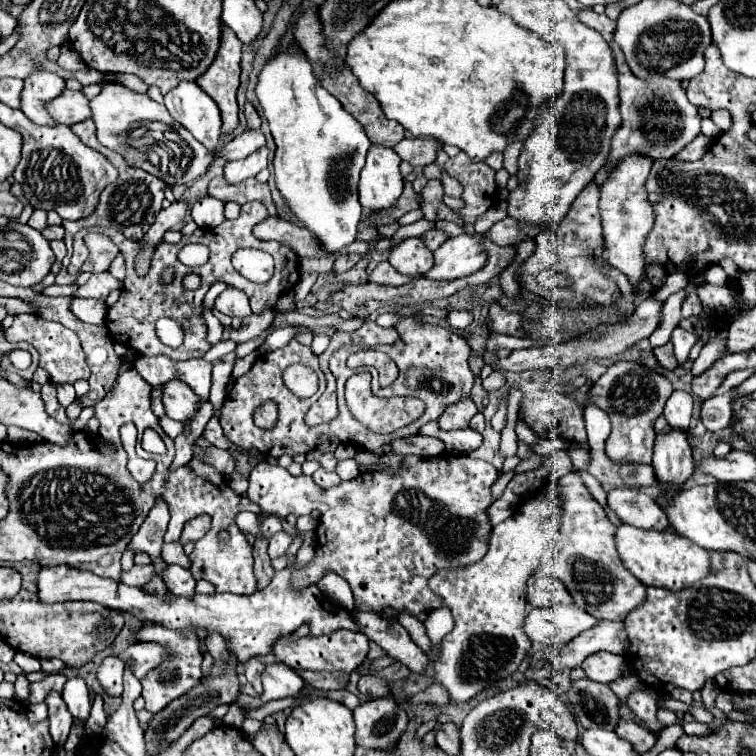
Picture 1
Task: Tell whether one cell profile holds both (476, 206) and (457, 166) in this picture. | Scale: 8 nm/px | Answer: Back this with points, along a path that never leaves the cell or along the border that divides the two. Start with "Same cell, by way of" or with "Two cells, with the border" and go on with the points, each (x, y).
Same cell, by way of (469, 185)

